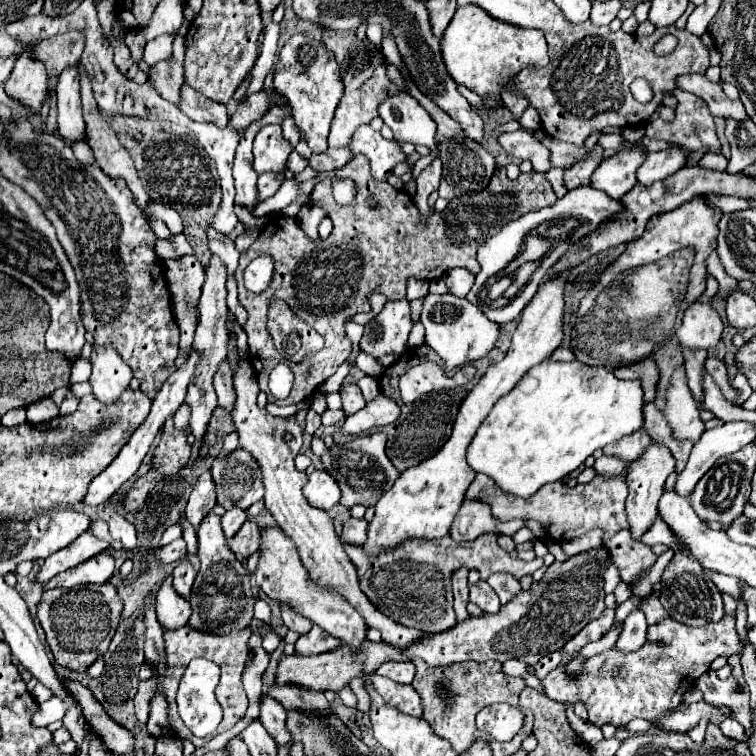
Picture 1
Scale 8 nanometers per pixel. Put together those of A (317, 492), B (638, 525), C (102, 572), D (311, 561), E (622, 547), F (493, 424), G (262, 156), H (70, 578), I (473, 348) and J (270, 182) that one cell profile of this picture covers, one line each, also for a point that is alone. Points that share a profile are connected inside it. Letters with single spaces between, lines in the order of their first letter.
A
B
C H
D
E
F
G
I
J

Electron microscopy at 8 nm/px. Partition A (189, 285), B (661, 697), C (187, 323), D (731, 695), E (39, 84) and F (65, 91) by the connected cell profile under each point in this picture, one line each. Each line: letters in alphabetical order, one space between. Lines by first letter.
A C
B
D
E
F

